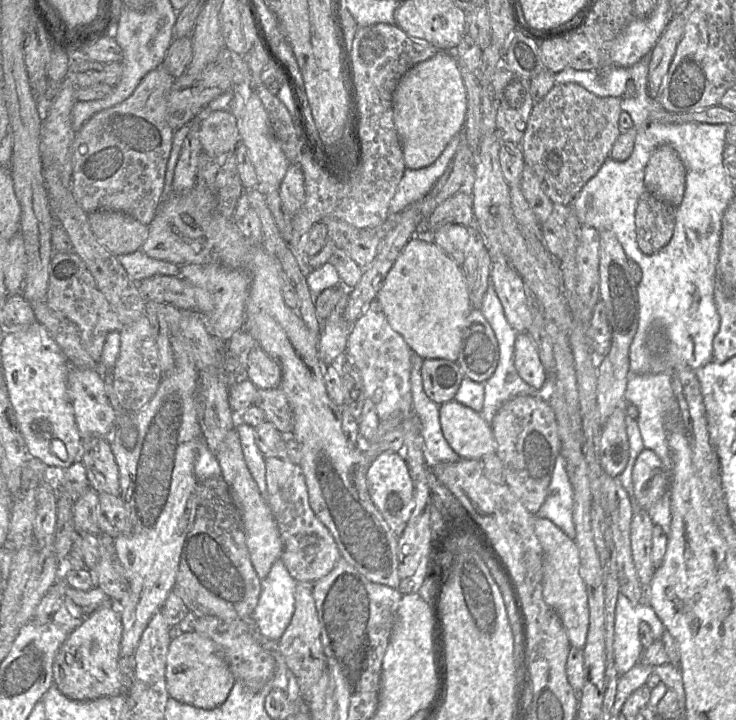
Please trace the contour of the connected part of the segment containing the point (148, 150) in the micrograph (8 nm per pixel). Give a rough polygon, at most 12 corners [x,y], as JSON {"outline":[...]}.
{"outline":[[163,65],[76,132],[86,213],[144,225],[160,208],[175,133]]}

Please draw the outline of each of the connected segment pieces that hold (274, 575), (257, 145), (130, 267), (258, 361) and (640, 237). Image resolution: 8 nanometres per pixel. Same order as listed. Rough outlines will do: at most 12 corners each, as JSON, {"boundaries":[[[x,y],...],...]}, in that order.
{"boundaries":[[[281,557],[262,579],[252,614],[260,636],[280,640],[297,582]],[[253,93],[245,103],[241,141],[264,195],[279,190],[290,162]],[[141,249],[116,257],[129,278],[177,277],[180,266]],[[259,346],[247,377],[259,390],[278,388],[281,368]],[[646,191],[638,200],[638,248],[653,255],[673,235],[675,208]]]}

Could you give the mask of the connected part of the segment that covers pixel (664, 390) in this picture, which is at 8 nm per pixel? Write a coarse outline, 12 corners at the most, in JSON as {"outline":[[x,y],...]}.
{"outline":[[629,373],[642,446],[670,471],[667,432],[683,422],[669,374]]}

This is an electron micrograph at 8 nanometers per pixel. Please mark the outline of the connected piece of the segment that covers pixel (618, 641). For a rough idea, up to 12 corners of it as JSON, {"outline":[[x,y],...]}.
{"outline":[[619,593],[613,641],[618,679],[640,661],[639,624],[660,640],[666,628],[647,603]]}

